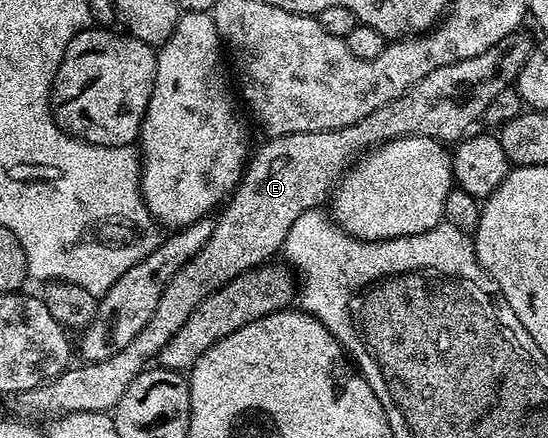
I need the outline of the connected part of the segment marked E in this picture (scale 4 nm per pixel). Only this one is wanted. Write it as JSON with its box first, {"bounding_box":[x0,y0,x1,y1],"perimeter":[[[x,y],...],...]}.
{"bounding_box":[16,33,532,420],"perimeter":[[[522,33],[510,34],[504,40],[500,40],[500,44],[488,48],[488,52],[480,52],[480,56],[472,56],[468,60],[460,60],[451,66],[436,68],[436,72],[428,72],[428,76],[424,76],[424,80],[408,88],[404,96],[384,104],[384,108],[376,108],[376,112],[364,116],[364,120],[356,120],[356,124],[348,124],[348,128],[325,130],[324,132],[275,134],[267,137],[265,139],[267,142],[255,154],[253,151],[241,182],[238,183],[234,193],[217,215],[216,232],[212,232],[212,237],[209,238],[208,244],[204,244],[201,252],[192,256],[192,260],[188,260],[174,273],[172,280],[168,280],[164,292],[160,292],[160,300],[156,304],[156,312],[152,312],[152,320],[144,324],[142,331],[128,343],[128,348],[120,348],[120,352],[116,352],[110,358],[105,358],[102,362],[71,365],[60,377],[31,390],[23,390],[16,398],[19,412],[46,418],[45,420],[53,420],[72,412],[105,414],[113,411],[120,396],[128,392],[128,384],[132,384],[132,380],[136,380],[138,373],[147,369],[157,359],[164,344],[168,344],[168,340],[172,340],[172,336],[180,332],[180,327],[187,322],[188,316],[192,316],[194,309],[212,292],[216,292],[245,270],[253,270],[255,266],[269,263],[273,259],[270,257],[277,250],[279,253],[285,247],[286,237],[292,224],[296,224],[296,220],[300,220],[304,212],[319,209],[333,195],[334,187],[339,185],[342,176],[364,154],[381,146],[383,142],[412,136],[435,138],[437,142],[443,144],[457,143],[471,129],[469,126],[477,118],[481,119],[485,115],[488,104],[492,104],[492,100],[496,100],[500,92],[511,89],[517,83],[518,73],[520,68],[524,68],[524,60],[528,60],[532,45],[532,38]]]}

